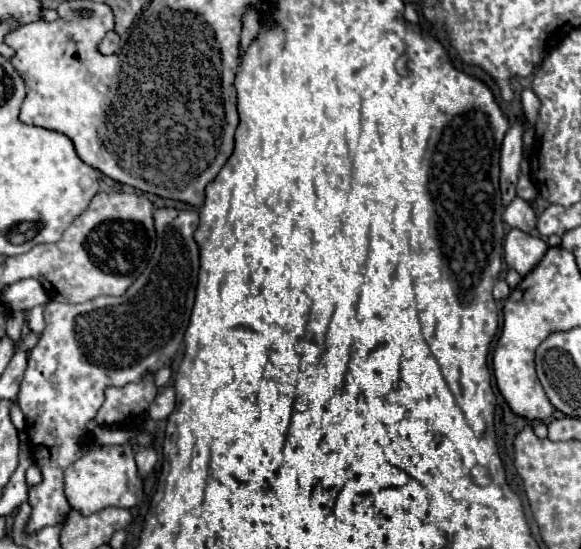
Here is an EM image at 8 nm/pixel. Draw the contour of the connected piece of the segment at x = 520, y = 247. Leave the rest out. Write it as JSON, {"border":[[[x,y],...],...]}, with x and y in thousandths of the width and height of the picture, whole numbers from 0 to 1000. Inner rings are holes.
{"border":[[[878,419],[867,437],[867,474],[895,503],[905,503],[940,463],[943,444],[898,419]]]}

